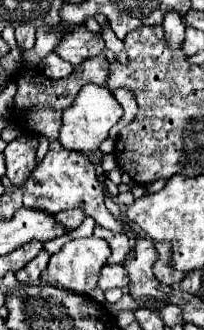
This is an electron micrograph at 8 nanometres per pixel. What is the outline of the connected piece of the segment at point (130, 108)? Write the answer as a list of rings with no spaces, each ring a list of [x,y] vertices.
[[[117,88],[113,94],[115,94],[117,102],[123,106],[125,114],[123,114],[121,122],[119,122],[115,128],[111,128],[111,132],[109,132],[109,136],[111,136],[111,138],[115,138],[115,136],[119,134],[119,130],[121,130],[123,126],[127,126],[127,124],[135,118],[135,114],[137,114],[137,102],[135,102],[133,94],[129,94],[129,90],[125,90],[125,88]]]

